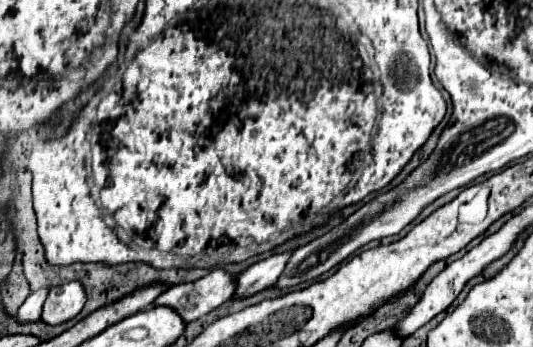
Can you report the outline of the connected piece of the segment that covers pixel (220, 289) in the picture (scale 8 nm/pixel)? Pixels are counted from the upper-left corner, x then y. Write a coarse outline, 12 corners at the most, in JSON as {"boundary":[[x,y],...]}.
{"boundary":[[212,269],[154,301],[190,323],[232,299],[234,273]]}

